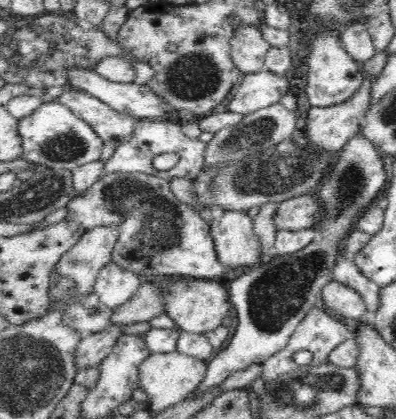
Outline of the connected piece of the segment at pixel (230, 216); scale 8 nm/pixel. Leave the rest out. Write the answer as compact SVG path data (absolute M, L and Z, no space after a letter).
M227 211L210 226L215 250L223 266L255 266L263 257L263 245L254 231L254 219L244 211Z

